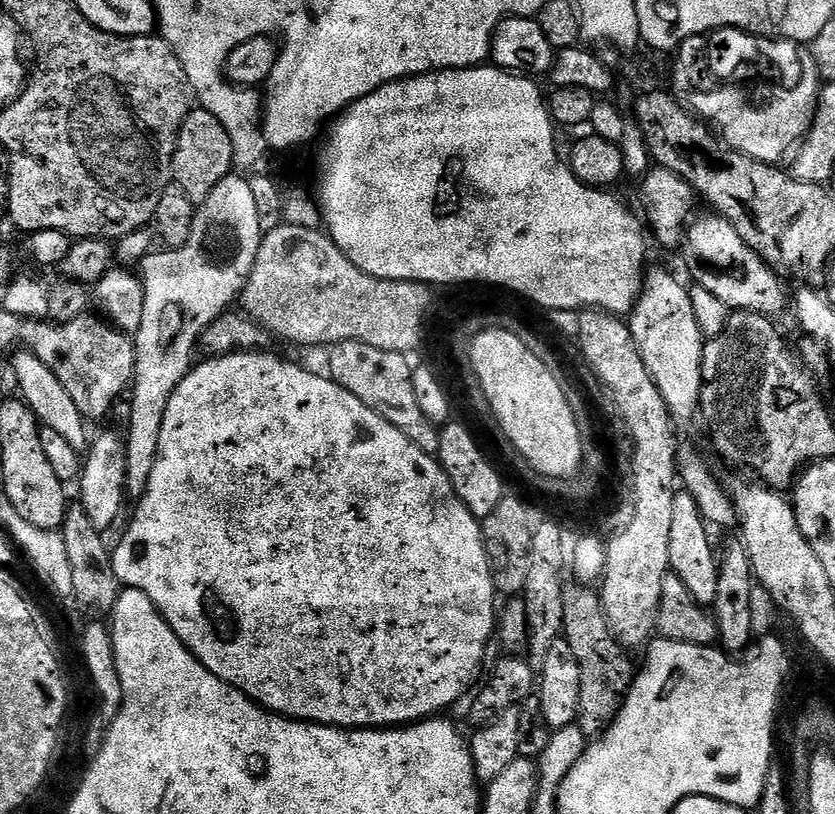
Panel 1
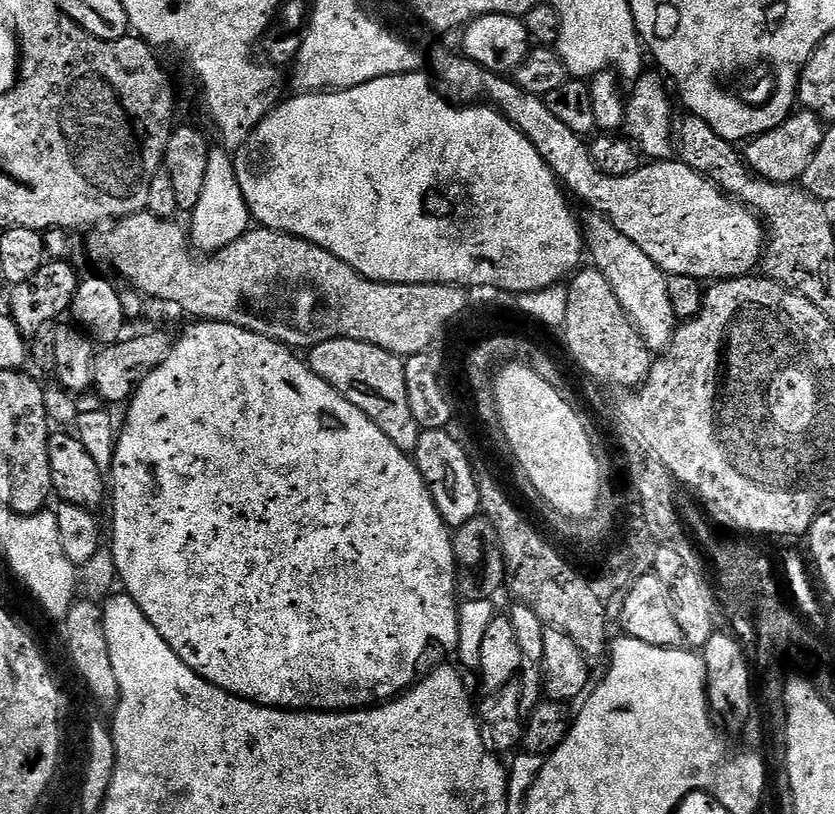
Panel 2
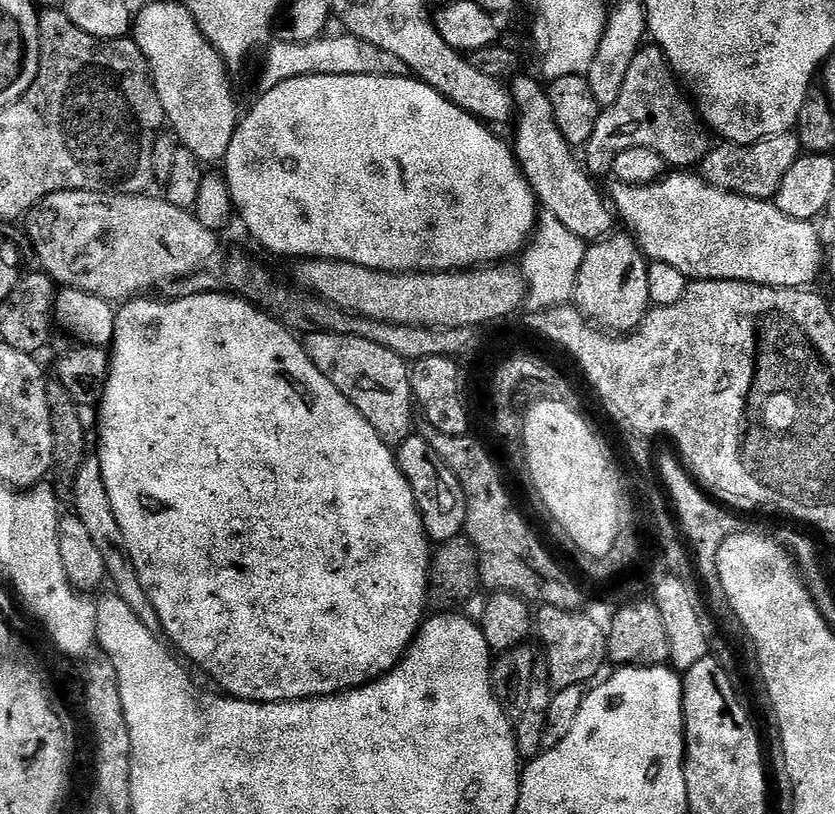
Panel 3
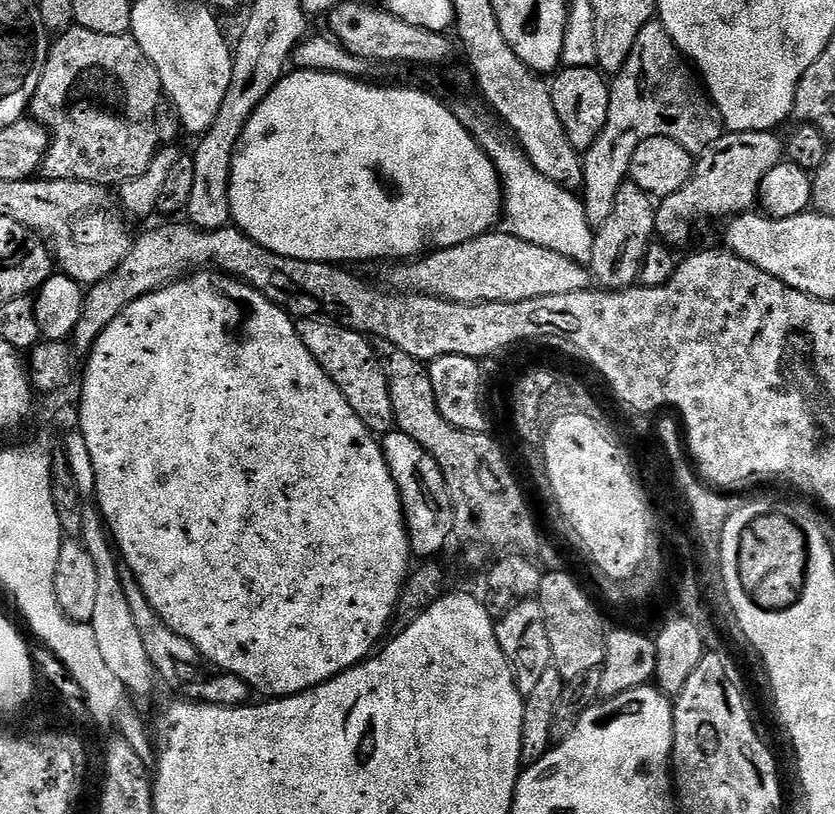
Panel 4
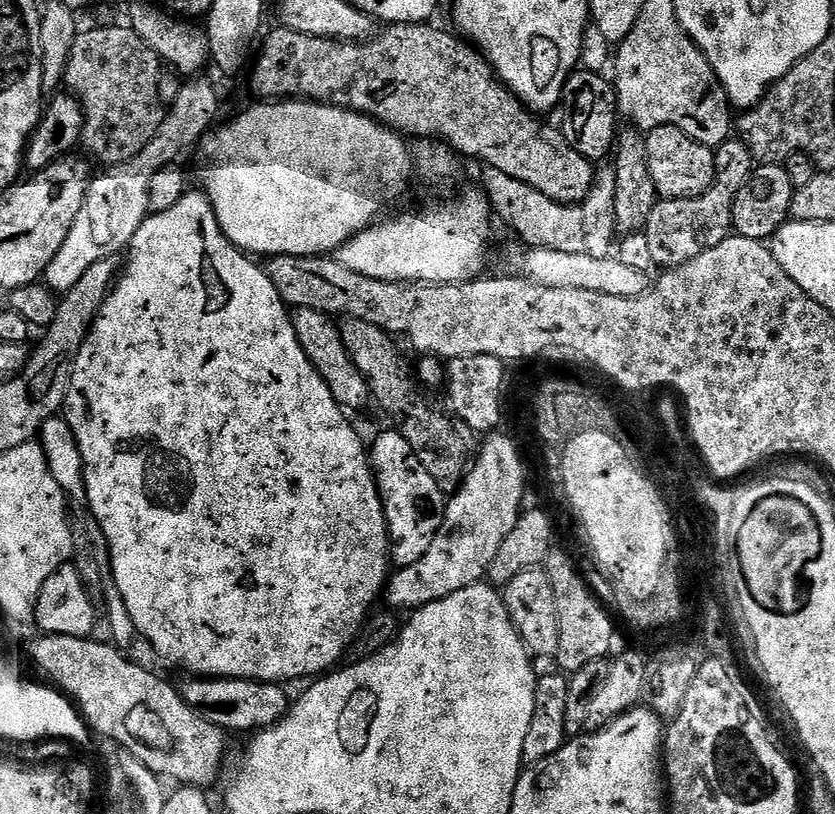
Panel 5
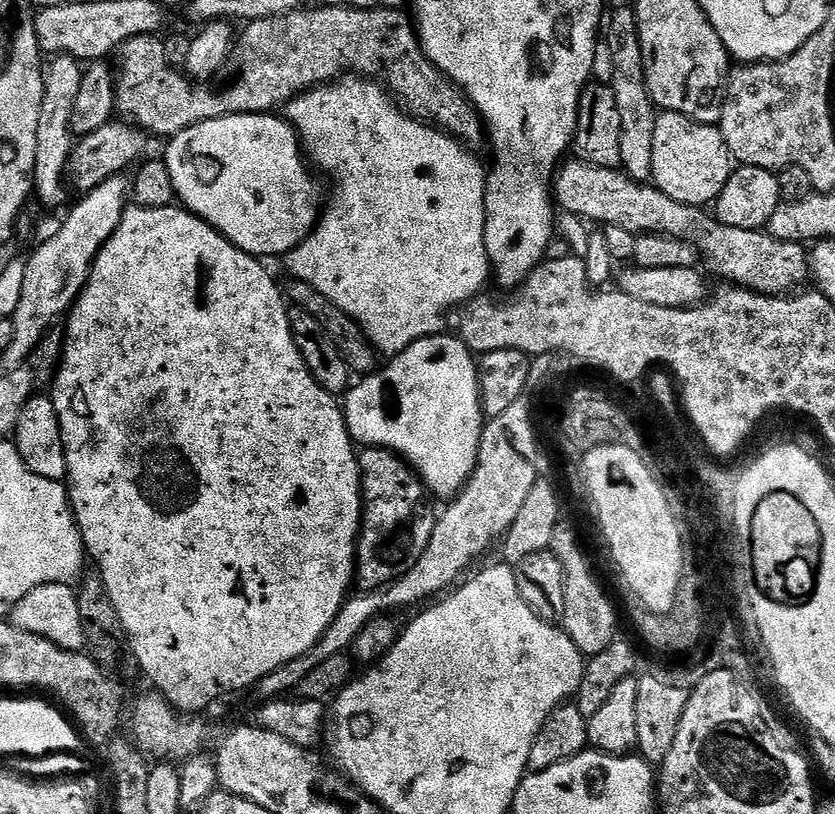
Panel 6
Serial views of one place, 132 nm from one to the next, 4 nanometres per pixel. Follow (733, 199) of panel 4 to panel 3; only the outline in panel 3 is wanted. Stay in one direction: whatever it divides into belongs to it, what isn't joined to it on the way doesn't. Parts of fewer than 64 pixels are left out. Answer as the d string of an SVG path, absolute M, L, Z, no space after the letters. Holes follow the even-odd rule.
M795 131L765 136L763 140L754 140L751 144L720 142L717 148L716 145L709 147L698 165L698 172L707 184L716 188L737 192L740 196L749 196L755 200L772 200L778 186L782 186L782 178L786 178L786 170L794 166L801 154L800 138Z

